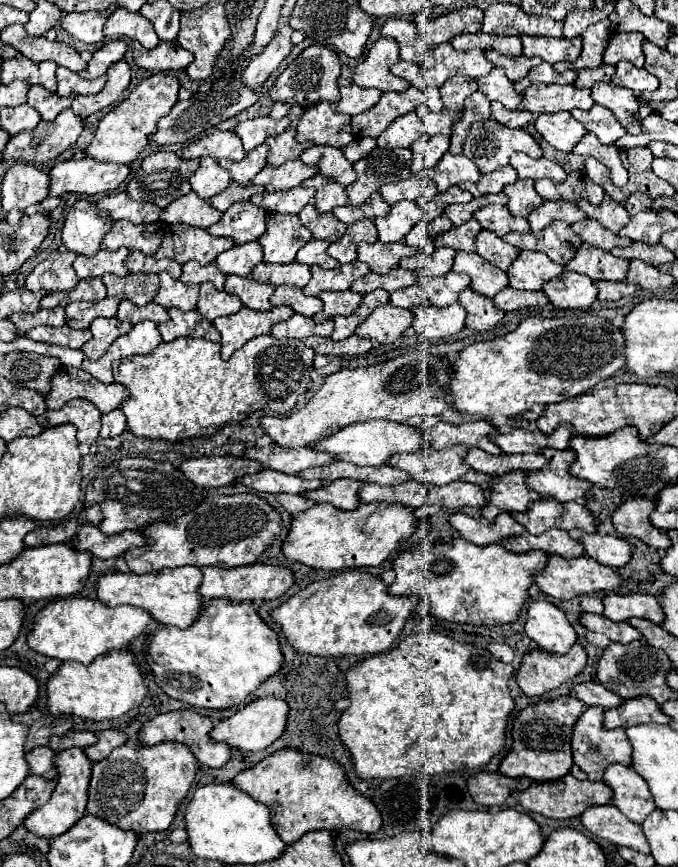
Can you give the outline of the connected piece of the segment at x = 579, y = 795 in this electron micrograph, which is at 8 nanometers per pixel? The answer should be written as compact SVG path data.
M570 773L562 779L556 779L556 781L544 781L544 783L532 783L528 789L524 791L518 791L516 793L518 797L518 803L532 811L532 813L540 813L544 817L550 817L550 819L572 819L572 817L578 817L582 811L586 811L588 807L592 805L606 805L612 801L612 789L602 783L602 781L578 781L576 777L572 777Z

